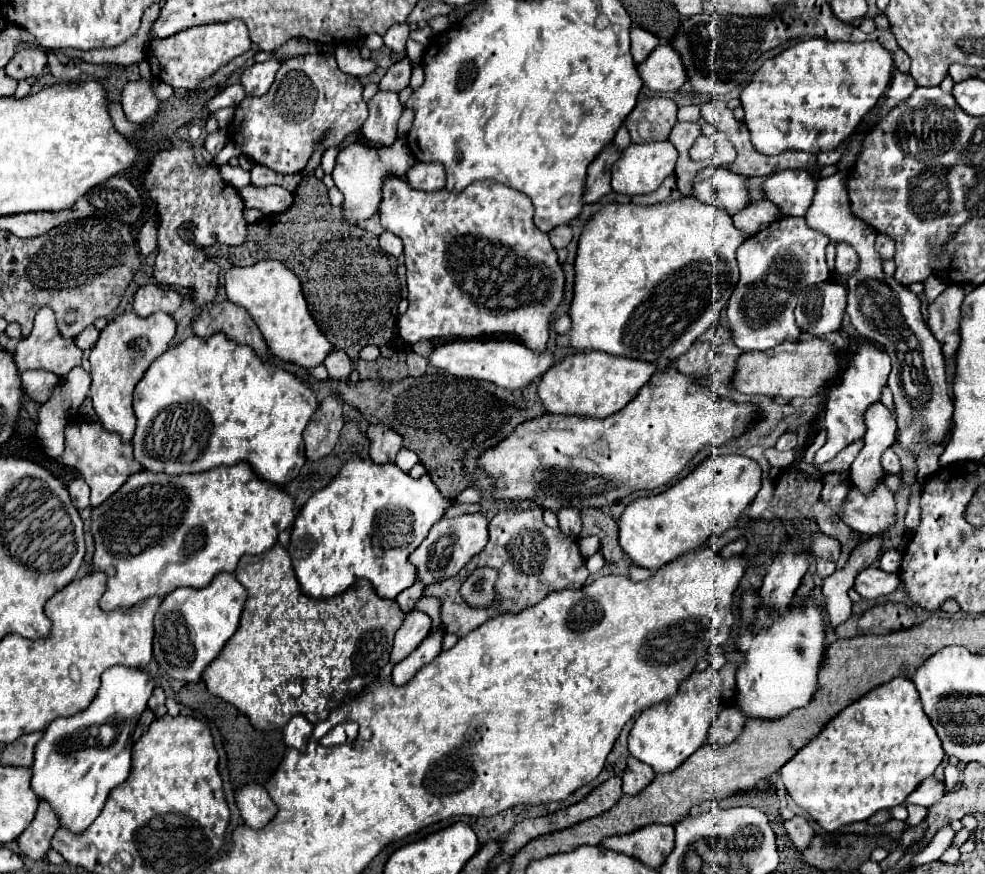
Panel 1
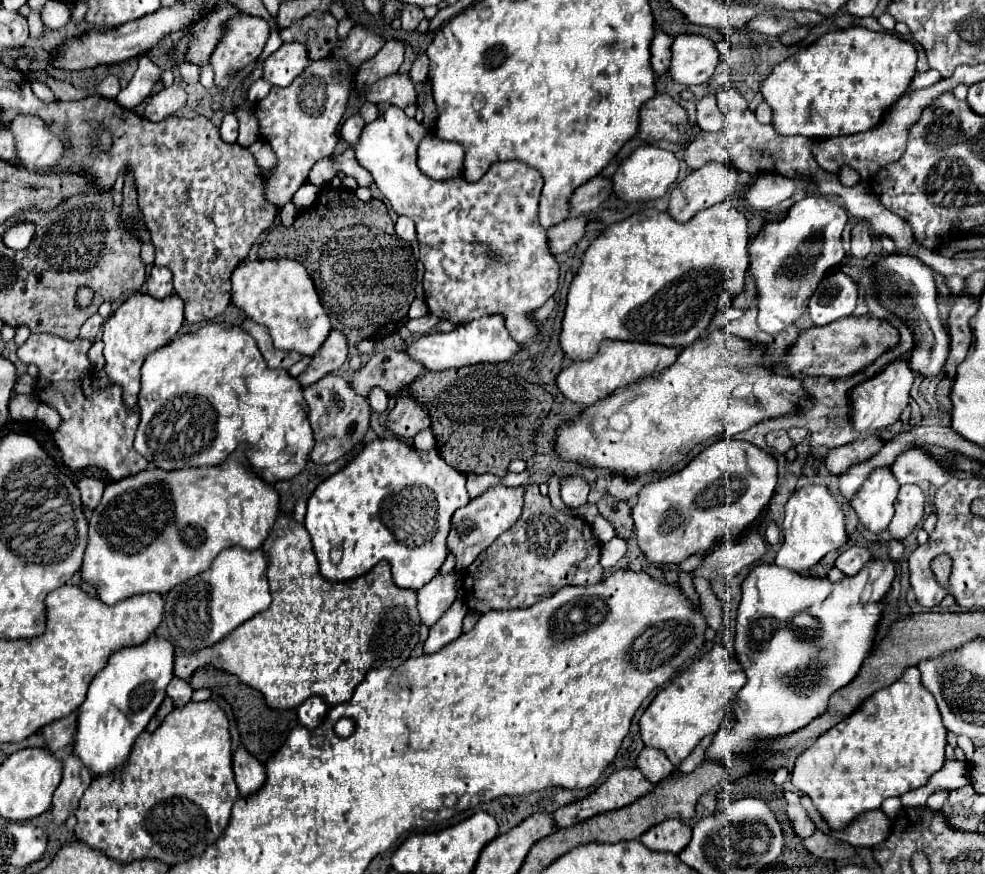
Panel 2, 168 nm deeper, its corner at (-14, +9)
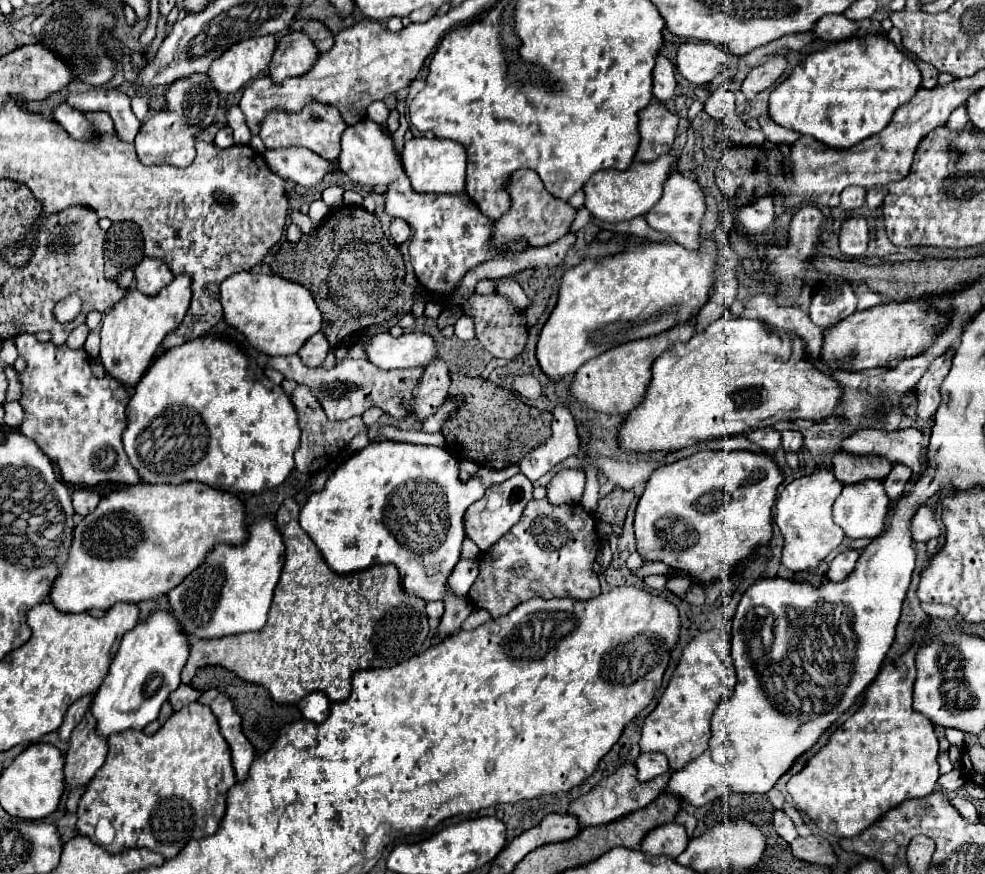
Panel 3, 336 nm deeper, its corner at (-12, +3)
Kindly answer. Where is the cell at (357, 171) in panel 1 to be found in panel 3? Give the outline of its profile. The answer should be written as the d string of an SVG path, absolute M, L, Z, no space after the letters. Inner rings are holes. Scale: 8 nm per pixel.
M278 148L278 150L266 150L264 160L270 166L274 174L278 174L284 180L292 180L300 186L316 186L322 182L326 174L330 174L330 168L334 162L328 162L320 158L318 154L306 150L306 148Z

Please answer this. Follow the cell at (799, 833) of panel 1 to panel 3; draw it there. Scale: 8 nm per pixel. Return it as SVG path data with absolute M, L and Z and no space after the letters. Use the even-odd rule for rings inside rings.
M776 810L776 812L774 812L772 826L774 826L774 830L778 832L778 836L784 838L786 842L792 842L792 840L798 836L798 832L796 832L792 820L790 820L782 810Z

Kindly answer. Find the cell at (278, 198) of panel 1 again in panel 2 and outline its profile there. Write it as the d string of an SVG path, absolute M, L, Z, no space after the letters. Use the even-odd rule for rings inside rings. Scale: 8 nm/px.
M306 182L306 184L302 184L302 186L300 186L300 190L292 196L292 204L294 204L296 208L310 208L310 206L314 204L314 200L316 200L318 192L320 192L320 188L318 188L318 186L314 186L314 184Z

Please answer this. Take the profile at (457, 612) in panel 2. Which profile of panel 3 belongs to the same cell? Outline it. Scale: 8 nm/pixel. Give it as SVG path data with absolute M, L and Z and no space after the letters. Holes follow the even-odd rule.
M392 440L370 442L364 450L346 458L330 474L320 492L308 496L300 512L300 526L320 548L328 566L338 574L364 570L374 564L396 564L402 586L408 594L414 594L422 600L444 602L445 617L440 619L438 635L448 636L456 632L474 610L474 604L468 604L466 596L454 596L446 586L448 576L460 560L462 542L466 538L464 512L472 502L480 500L490 486L512 478L512 474L520 474L518 464L508 466L506 470L484 470L484 466L480 466L478 472L468 478L468 482L462 482L458 478L458 460L454 460L444 448Z

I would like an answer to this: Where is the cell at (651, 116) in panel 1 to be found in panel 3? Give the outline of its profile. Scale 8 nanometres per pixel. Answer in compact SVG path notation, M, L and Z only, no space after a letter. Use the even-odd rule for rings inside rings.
M652 100L640 112L640 146L636 152L636 160L640 162L654 162L662 154L668 152L668 136L672 138L676 132L676 120L668 122L668 116L676 116L664 104Z

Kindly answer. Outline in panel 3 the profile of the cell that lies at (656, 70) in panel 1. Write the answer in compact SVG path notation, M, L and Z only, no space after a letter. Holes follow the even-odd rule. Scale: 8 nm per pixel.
M684 42L678 48L676 70L696 86L708 84L718 74L724 74L732 64L732 56L722 48L706 42Z

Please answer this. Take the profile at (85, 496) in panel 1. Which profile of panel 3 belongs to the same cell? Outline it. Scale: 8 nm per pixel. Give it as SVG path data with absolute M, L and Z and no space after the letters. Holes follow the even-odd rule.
M80 488L72 492L72 506L74 506L74 512L80 516L94 512L98 502L100 502L100 496L88 488Z

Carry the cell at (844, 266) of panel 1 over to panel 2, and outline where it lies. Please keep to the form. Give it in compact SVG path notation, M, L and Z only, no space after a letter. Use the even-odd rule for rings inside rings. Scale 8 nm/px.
M858 222L852 228L852 248L854 258L866 258L870 254L870 228L866 222Z

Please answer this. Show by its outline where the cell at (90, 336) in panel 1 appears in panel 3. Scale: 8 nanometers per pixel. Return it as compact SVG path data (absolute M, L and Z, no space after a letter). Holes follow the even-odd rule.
M86 324L76 326L76 328L70 332L70 336L68 336L68 340L66 340L66 346L68 346L68 348L82 348L84 342L86 342L88 332L90 332L90 330L88 330Z

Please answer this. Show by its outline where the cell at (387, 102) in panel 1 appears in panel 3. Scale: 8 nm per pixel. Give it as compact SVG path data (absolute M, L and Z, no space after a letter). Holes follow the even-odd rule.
M362 120L348 126L342 134L342 152L338 156L338 168L356 184L388 184L386 192L386 212L392 218L406 220L414 236L410 240L410 262L414 266L420 286L432 292L434 302L446 306L450 294L460 286L464 274L484 260L498 254L522 252L528 248L526 242L516 242L504 248L490 246L492 220L484 216L468 196L448 196L448 194L418 194L412 190L402 164L396 158L392 138L372 120Z

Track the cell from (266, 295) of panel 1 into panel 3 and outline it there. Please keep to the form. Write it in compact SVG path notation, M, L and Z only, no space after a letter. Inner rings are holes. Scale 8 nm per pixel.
M238 272L230 276L220 286L220 304L224 322L242 332L248 342L266 356L298 354L306 338L314 336L322 326L322 316L312 294L304 286L274 274Z

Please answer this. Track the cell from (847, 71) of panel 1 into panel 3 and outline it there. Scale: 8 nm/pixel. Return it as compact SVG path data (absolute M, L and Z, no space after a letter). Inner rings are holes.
M870 34L864 38L852 38L846 42L830 44L826 50L806 56L806 60L800 62L792 74L770 92L770 116L784 128L814 136L818 142L842 150L862 142L862 138L868 138L870 134L878 134L886 122L890 122L894 110L910 102L910 98L918 92L920 82L922 76L916 62L900 52L888 40L888 36L882 38L880 34Z

